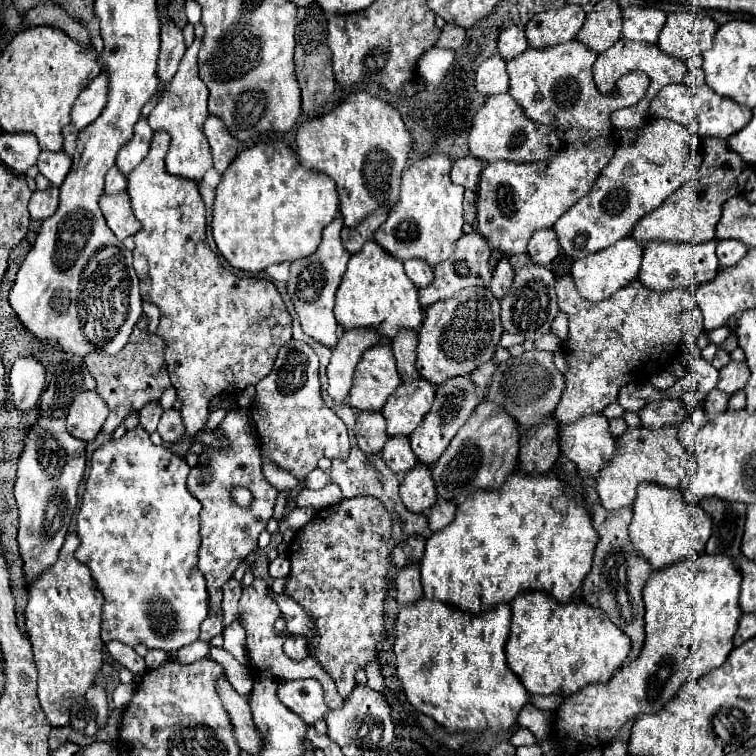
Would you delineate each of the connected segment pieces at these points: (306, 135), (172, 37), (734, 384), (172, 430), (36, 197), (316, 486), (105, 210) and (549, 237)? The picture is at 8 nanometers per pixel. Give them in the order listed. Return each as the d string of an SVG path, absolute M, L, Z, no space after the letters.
M352 92L348 94L336 108L326 112L324 116L316 116L312 120L306 120L300 124L296 134L296 146L302 166L312 168L316 172L326 172L336 182L338 198L340 198L340 212L344 216L346 226L356 226L366 214L372 210L386 206L388 210L398 202L400 192L400 174L406 166L406 158L410 152L412 138L408 130L404 128L404 122L400 118L400 112L380 98L374 98L368 92Z
M172 20L162 22L162 46L158 56L158 78L162 82L160 88L164 86L164 82L174 78L184 52L186 52L186 44L182 30Z
M732 360L730 364L726 364L720 370L720 378L718 378L716 388L720 388L726 394L734 394L736 390L740 390L740 388L746 386L748 376L750 376L750 370L748 370L746 362L734 362Z
M166 410L158 422L158 434L164 442L176 442L186 434L186 426L178 410Z
M50 186L46 190L36 190L30 198L30 204L28 204L28 210L30 210L30 216L34 220L44 220L48 216L52 216L58 208L58 188L56 186Z
M320 468L312 470L312 472L306 476L306 488L310 488L310 490L320 490L320 488L324 488L326 484L328 484L328 476L326 476Z
M126 192L118 194L102 194L100 196L100 210L108 222L108 228L114 232L116 238L124 240L126 236L134 236L140 230L140 222L132 214L130 198Z
M544 228L544 230L536 230L528 242L528 254L530 260L536 264L550 264L558 254L560 254L560 246L558 246L558 238L552 232L552 228Z

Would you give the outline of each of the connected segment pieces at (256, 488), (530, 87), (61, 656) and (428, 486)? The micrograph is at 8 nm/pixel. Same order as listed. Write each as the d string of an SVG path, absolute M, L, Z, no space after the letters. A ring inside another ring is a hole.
M240 408L238 412L228 412L224 422L220 424L220 434L222 434L222 438L228 440L228 444L250 444L250 446L210 448L200 454L198 464L192 466L190 476L188 476L190 494L202 502L202 512L200 512L202 548L198 552L198 558L200 558L198 568L208 582L210 610L220 610L222 586L232 578L238 564L252 550L256 550L258 536L262 530L266 530L266 524L272 518L274 504L278 498L278 490L262 474L262 460L260 460L260 448L258 448L260 442L256 438L250 410ZM234 486L246 486L254 494L252 508L246 510L232 502L230 490Z
M570 40L550 48L528 48L508 62L510 94L524 112L540 124L556 126L560 138L570 144L578 138L598 138L612 132L610 114L636 104L648 90L650 80L640 71L621 77L612 94L602 94L592 80L592 64L598 54L580 40Z
M70 532L56 564L38 574L30 584L24 610L26 632L38 668L38 698L52 726L68 726L70 706L84 700L86 688L96 680L102 666L100 614L104 596L94 586L88 566L74 558L76 548L78 534Z
M414 466L414 470L408 470L404 474L404 480L400 482L400 496L408 510L426 514L432 504L436 502L436 488L432 482L430 466Z

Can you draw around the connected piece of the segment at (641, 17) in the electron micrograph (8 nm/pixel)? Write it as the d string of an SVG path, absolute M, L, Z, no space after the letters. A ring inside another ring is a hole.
M628 6L622 10L622 20L624 38L654 44L660 36L660 30L664 28L666 12L646 6Z

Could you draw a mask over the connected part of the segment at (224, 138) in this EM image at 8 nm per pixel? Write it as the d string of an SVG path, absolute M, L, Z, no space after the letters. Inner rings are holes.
M208 116L208 120L204 122L204 134L206 134L206 140L212 150L214 170L222 176L224 170L230 166L230 162L238 154L238 140L230 138L228 130L216 116Z

